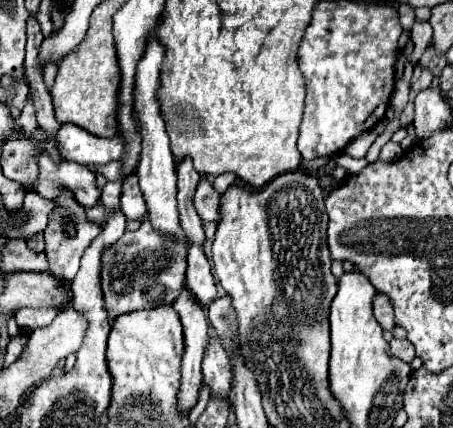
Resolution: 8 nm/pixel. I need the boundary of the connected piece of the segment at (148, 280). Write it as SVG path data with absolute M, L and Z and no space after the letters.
M144 220L136 232L124 232L118 242L102 250L102 292L110 318L140 310L172 304L186 270L186 256L180 256L180 248L172 248L168 240L160 240Z

